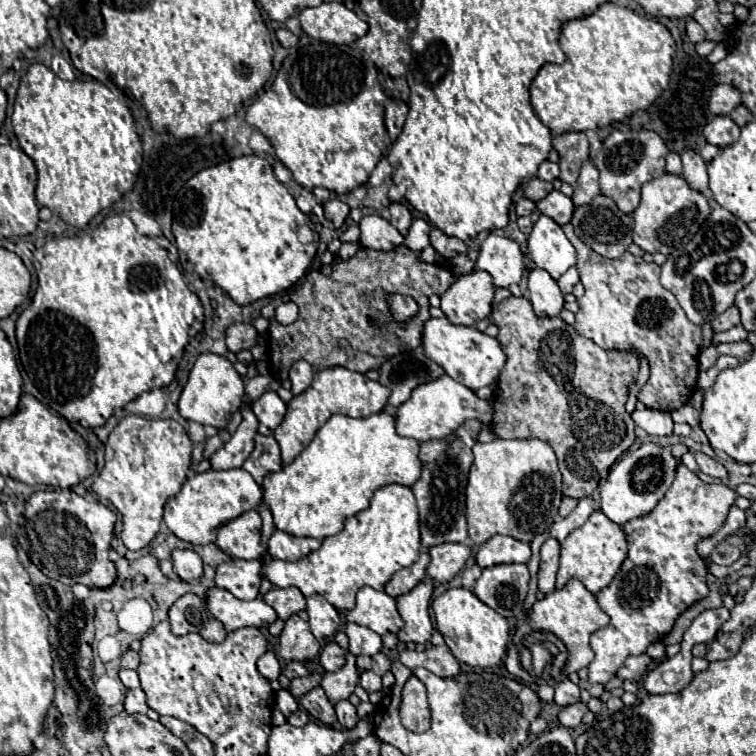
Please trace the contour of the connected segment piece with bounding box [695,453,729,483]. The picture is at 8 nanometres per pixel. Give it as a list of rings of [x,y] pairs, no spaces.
[[[695,453],[695,457],[697,457],[697,463],[699,463],[699,467],[701,467],[701,471],[705,475],[721,479],[723,483],[729,481],[729,473],[727,473],[727,469],[719,461],[715,461],[715,459],[711,459],[711,457],[703,455],[703,453]]]

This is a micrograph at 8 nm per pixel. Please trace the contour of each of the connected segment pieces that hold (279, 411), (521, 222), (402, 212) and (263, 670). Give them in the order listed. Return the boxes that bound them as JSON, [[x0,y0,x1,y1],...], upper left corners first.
[[251,391,285,435],[517,211,540,236],[389,203,411,235],[257,651,281,681]]

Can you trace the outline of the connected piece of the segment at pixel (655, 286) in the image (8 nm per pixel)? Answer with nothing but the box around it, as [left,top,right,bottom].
[563,223,703,411]

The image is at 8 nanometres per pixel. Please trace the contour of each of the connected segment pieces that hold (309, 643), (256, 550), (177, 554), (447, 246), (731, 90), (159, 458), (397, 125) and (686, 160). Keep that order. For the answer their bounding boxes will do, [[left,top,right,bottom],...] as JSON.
[[279,615,321,661],[215,509,267,559],[171,549,203,583],[431,229,467,259],[709,85,741,115],[93,415,193,549],[385,99,409,139],[681,149,707,193]]

